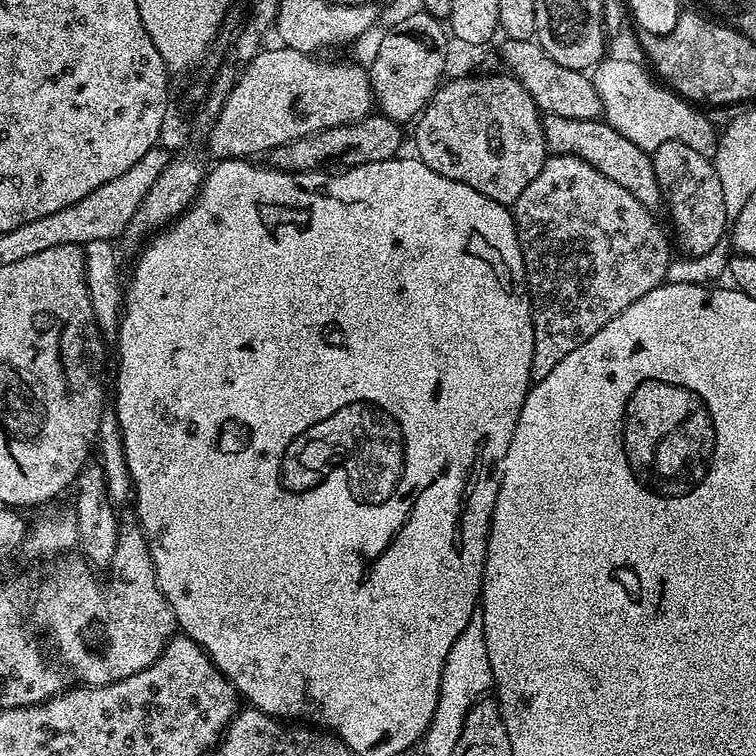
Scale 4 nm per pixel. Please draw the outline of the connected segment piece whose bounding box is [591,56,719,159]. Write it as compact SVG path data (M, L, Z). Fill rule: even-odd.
M605 57L595 68L592 84L600 98L603 119L630 142L651 153L662 143L680 141L708 159L716 155L719 133L707 113L655 80L651 71L630 58Z

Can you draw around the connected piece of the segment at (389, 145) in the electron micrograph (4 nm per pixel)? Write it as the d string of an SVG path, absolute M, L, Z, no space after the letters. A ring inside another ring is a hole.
M369 114L353 124L330 126L326 130L318 130L314 134L306 134L306 138L298 138L270 153L270 164L281 172L315 172L317 170L343 170L366 166L370 162L391 160L404 144L404 132L397 121L388 116Z

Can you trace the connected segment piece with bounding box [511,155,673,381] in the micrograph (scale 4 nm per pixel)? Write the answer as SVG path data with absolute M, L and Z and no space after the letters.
M549 155L542 170L538 170L538 178L516 199L511 214L516 221L528 299L532 302L534 354L530 374L533 381L546 378L570 350L578 350L586 338L594 338L594 334L598 334L610 318L622 314L630 302L638 302L642 294L650 294L650 290L669 279L668 263L673 249L669 237L668 240L664 237L659 222L652 217L655 215L642 206L634 194L618 186L618 182L610 182L606 174L594 170L594 166L582 158Z

